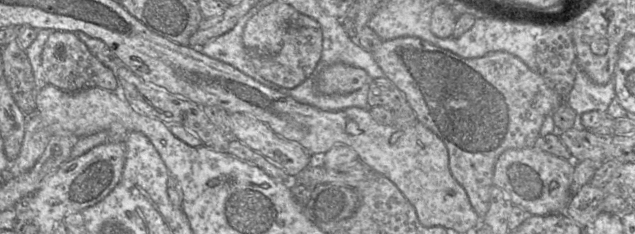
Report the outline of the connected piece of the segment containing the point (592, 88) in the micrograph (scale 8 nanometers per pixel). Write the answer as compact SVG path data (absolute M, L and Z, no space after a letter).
M579 69L565 103L578 115L589 111L606 113L615 98L614 75L607 84L600 85L593 82L583 70Z

